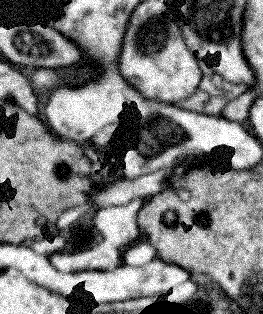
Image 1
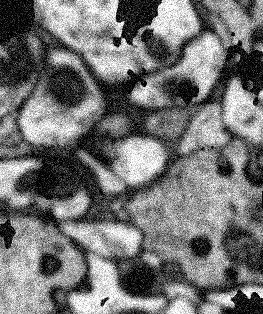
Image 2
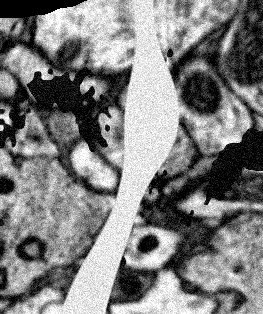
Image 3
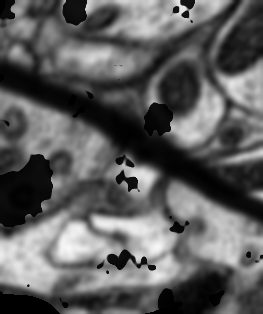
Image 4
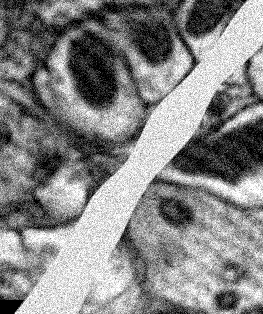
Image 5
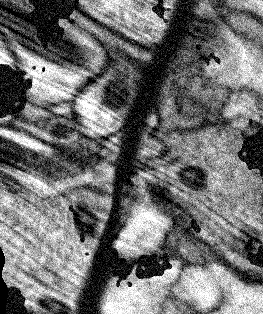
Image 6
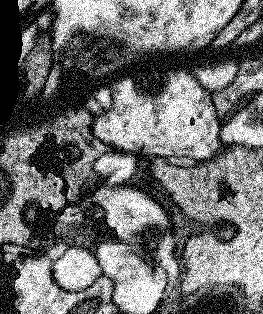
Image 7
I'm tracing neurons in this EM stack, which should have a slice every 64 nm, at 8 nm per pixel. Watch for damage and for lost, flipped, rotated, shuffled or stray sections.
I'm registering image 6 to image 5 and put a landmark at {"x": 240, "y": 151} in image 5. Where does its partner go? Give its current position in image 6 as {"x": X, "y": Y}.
{"x": 41, "y": 166}

